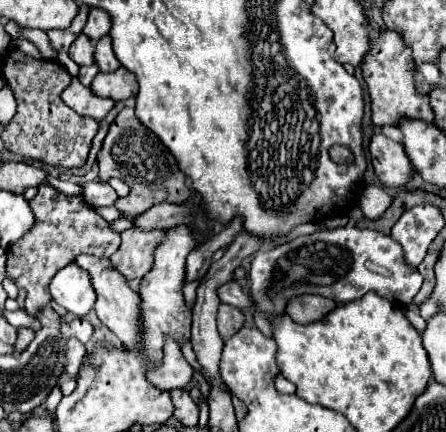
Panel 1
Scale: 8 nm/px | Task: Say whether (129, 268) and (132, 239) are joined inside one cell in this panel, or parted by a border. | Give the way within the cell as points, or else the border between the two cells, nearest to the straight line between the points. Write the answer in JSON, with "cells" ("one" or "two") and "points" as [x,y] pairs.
{"cells":"one","points":[[126,254]]}

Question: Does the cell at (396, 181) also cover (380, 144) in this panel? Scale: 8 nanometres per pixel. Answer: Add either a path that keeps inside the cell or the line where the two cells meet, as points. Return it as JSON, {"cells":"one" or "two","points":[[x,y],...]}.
{"cells":"one","points":[[389,161]]}

